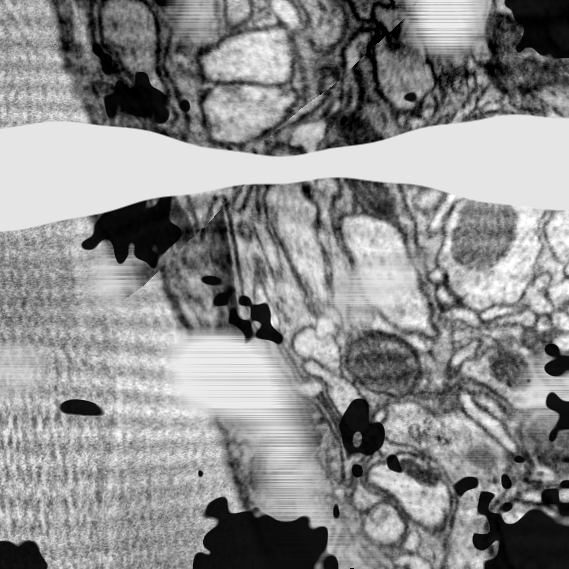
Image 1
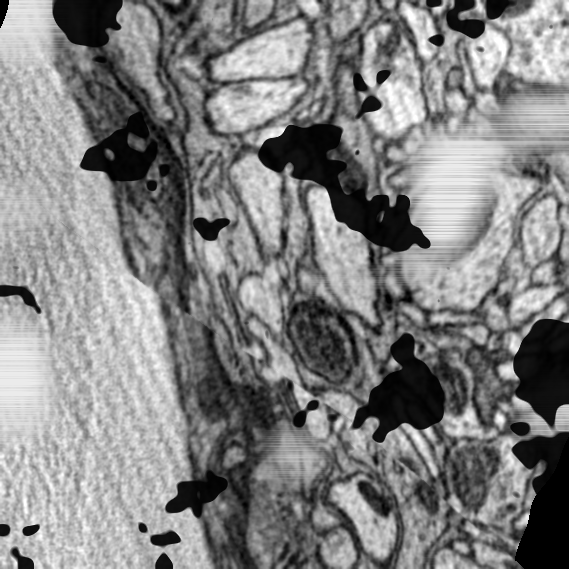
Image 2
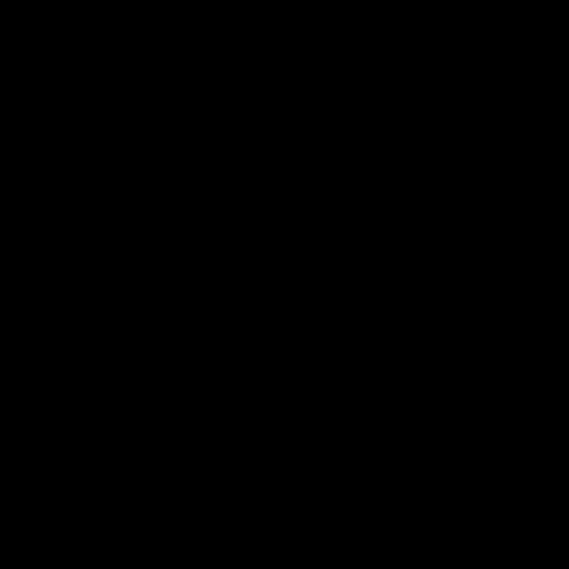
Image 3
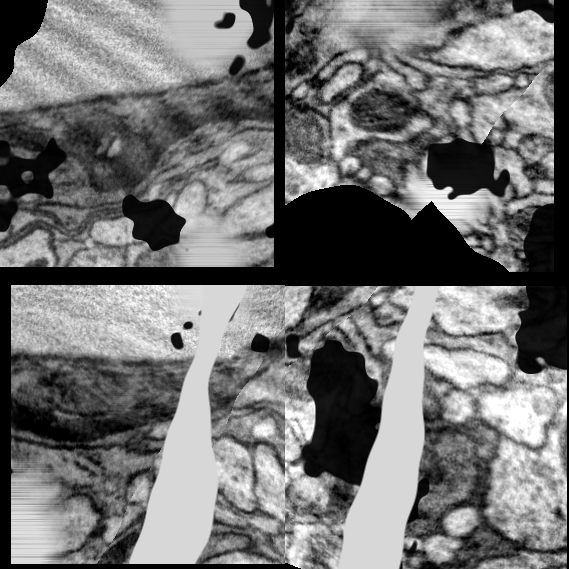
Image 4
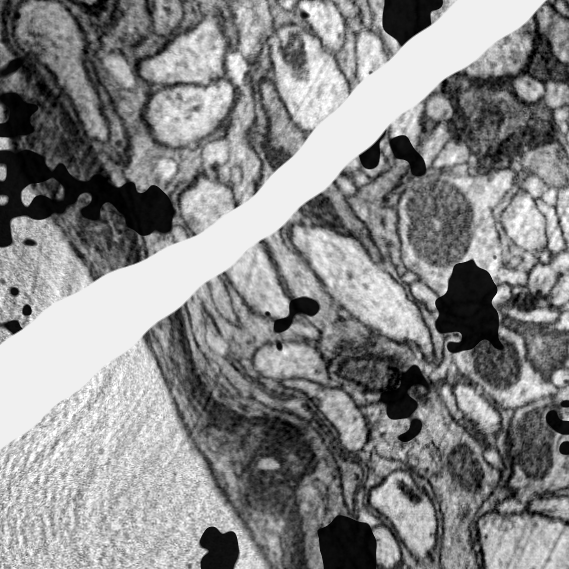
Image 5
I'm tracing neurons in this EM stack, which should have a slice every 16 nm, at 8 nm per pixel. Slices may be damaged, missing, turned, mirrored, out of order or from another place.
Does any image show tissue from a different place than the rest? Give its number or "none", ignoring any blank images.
none

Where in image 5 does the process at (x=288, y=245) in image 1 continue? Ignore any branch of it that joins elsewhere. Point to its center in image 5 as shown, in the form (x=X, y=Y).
(x=208, y=206)

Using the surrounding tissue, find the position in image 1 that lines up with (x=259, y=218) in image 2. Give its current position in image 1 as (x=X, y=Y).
(x=301, y=265)

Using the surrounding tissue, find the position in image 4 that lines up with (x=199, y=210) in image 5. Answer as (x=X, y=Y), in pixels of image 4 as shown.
(x=69, y=516)

